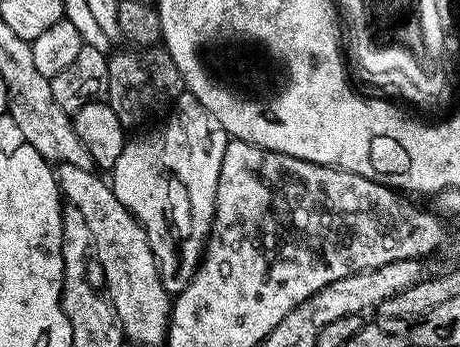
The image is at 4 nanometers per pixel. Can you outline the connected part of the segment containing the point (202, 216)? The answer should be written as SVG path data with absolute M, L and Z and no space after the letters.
M185 91L175 100L166 117L167 122L160 129L144 137L130 138L129 144L121 151L121 159L117 159L115 166L109 170L109 184L117 199L121 199L123 206L141 223L155 256L161 283L168 293L178 295L193 279L203 259L203 250L211 233L211 222L215 220L217 179L229 138L221 123L217 123L217 119L213 119L209 111L205 111L205 107L201 107L201 103L197 103L195 96L189 92Z

